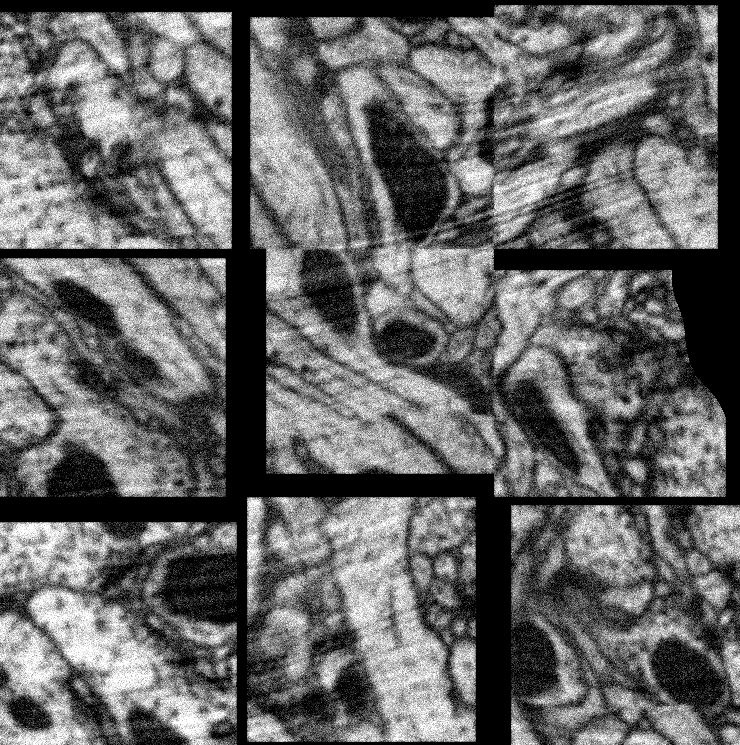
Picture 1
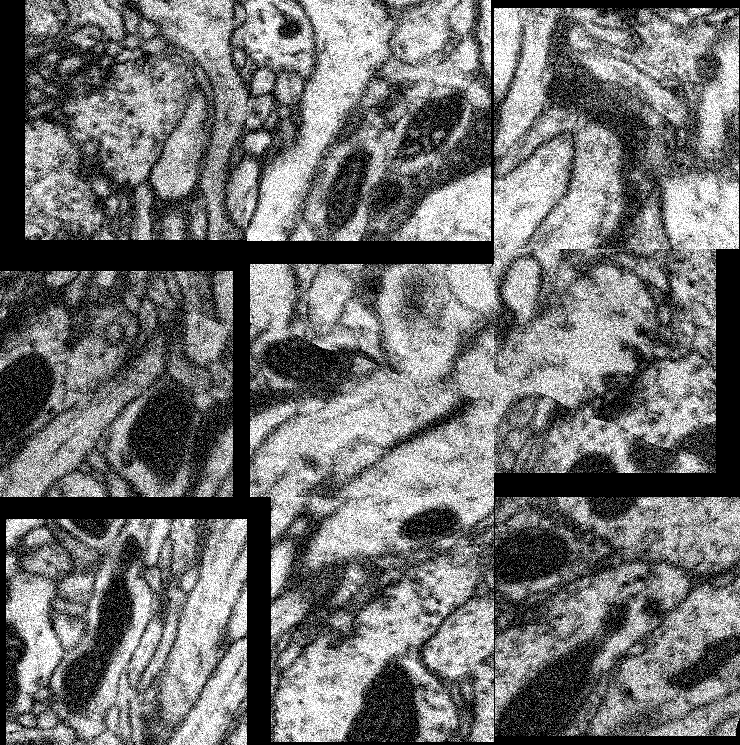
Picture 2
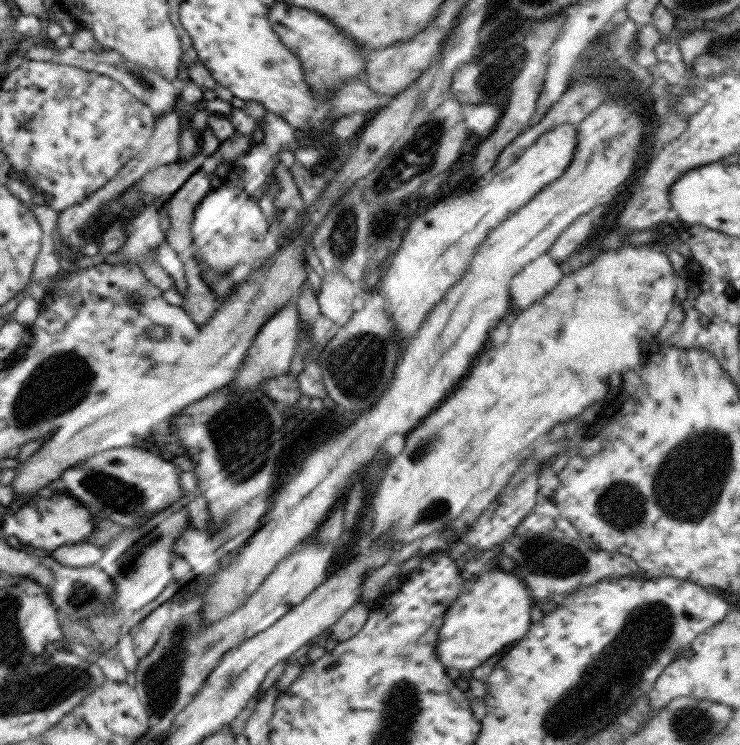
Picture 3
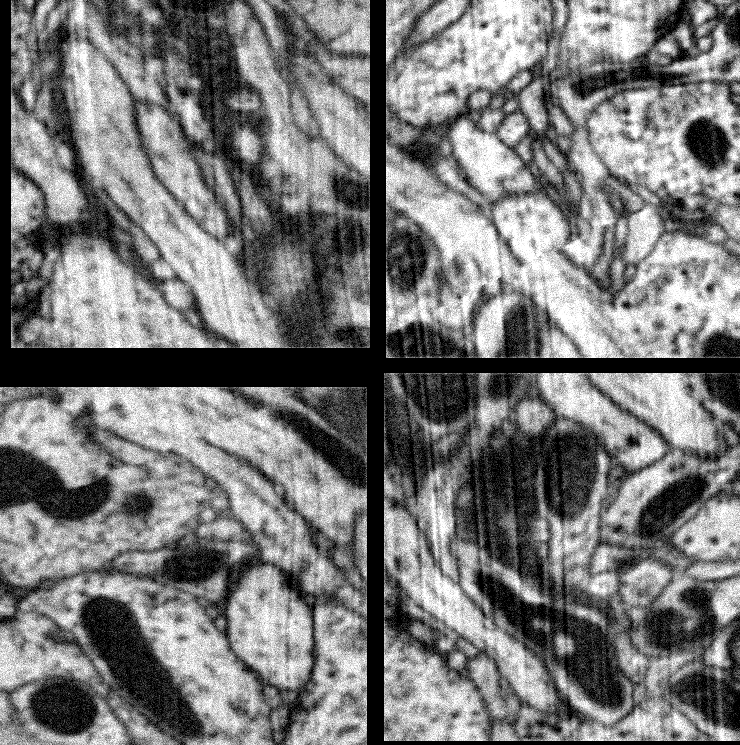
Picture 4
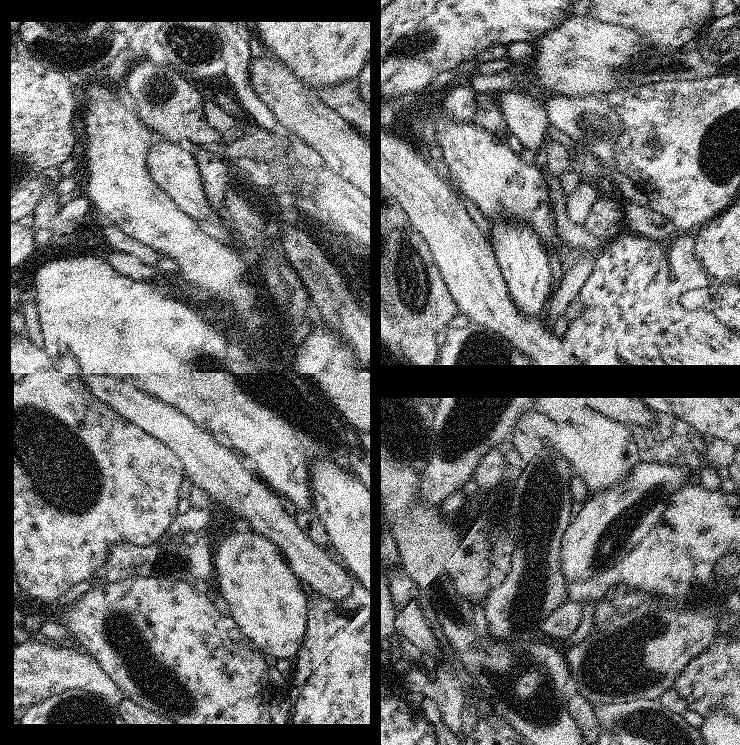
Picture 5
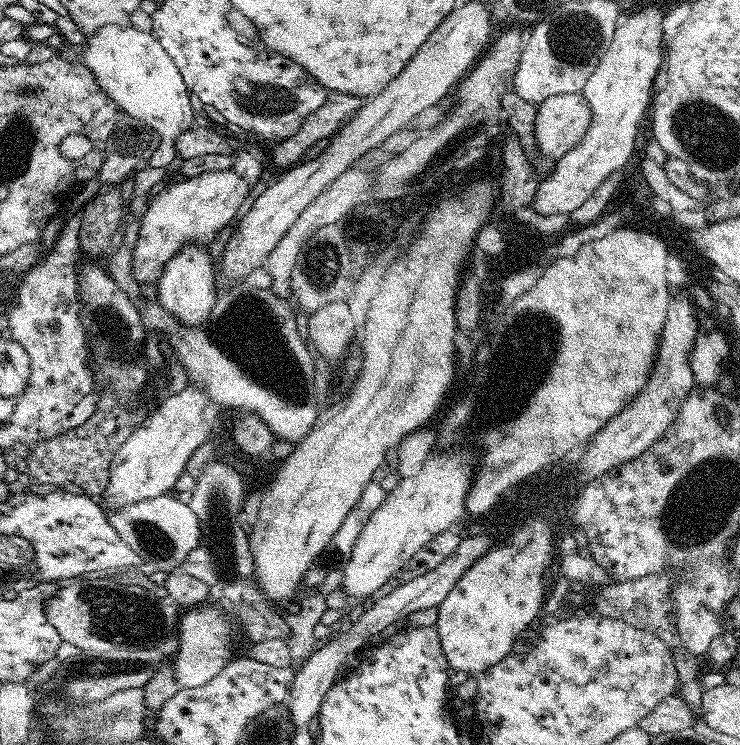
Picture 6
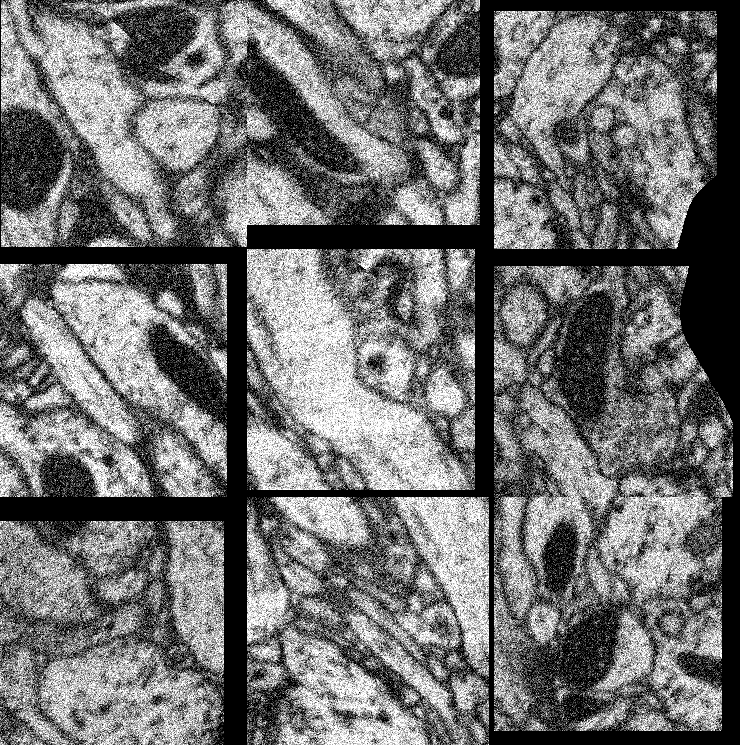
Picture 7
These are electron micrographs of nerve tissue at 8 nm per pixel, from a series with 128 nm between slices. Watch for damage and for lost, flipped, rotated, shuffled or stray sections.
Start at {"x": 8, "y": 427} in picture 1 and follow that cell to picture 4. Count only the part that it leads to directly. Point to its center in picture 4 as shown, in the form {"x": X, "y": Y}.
{"x": 271, "y": 630}

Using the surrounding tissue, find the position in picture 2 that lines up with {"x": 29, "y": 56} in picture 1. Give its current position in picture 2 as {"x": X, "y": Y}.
{"x": 662, "y": 285}

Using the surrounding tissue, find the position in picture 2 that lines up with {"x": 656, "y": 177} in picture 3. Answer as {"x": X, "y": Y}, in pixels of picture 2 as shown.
{"x": 657, "y": 205}

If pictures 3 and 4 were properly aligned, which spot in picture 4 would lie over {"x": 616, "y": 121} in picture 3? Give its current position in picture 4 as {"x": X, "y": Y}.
{"x": 102, "y": 102}

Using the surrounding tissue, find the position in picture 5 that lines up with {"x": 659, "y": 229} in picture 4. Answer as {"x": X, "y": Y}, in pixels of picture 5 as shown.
{"x": 601, "y": 247}

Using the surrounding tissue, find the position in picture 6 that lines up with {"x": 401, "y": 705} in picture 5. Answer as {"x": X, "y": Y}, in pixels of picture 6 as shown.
{"x": 351, "y": 673}

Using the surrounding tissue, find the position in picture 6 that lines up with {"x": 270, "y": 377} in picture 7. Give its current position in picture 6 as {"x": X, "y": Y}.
{"x": 441, "y": 359}

